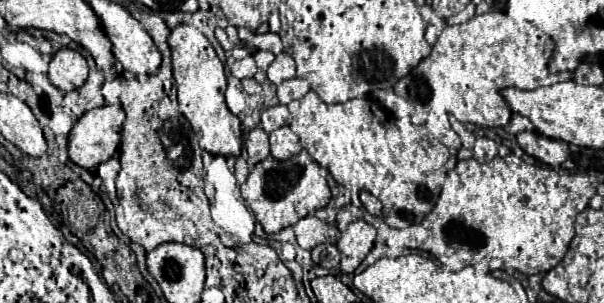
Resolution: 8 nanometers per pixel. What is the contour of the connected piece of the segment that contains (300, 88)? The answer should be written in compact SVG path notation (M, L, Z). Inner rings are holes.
M294 77L294 79L288 79L288 81L278 85L278 101L282 105L288 105L288 103L304 97L308 91L310 91L308 81L300 79L300 77Z

